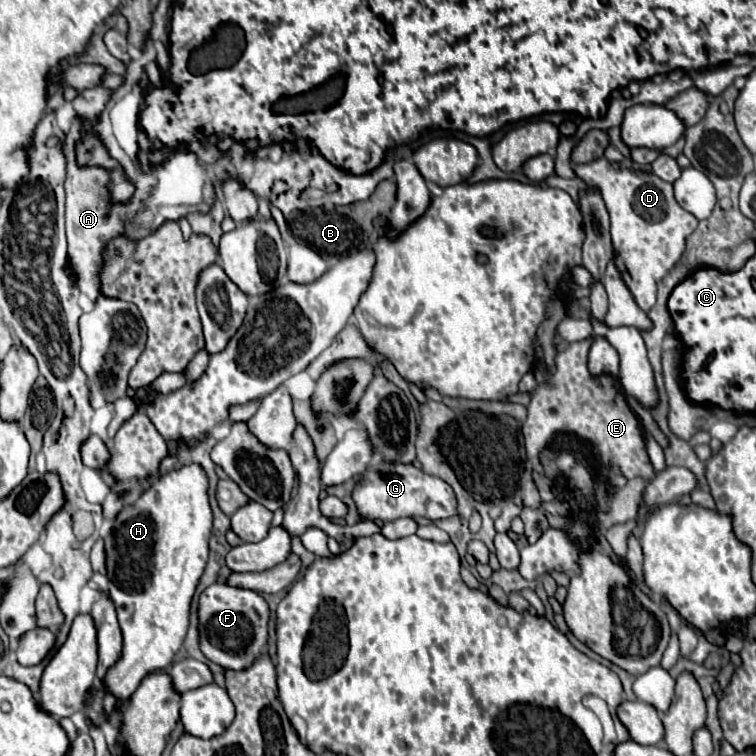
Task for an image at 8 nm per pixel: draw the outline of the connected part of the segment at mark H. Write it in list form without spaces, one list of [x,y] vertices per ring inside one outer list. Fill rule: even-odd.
[[[193,464],[193,466],[183,466],[181,470],[173,470],[169,472],[167,476],[161,476],[157,482],[153,482],[153,486],[149,490],[145,490],[135,502],[131,502],[129,506],[125,506],[121,510],[121,514],[117,516],[115,520],[115,526],[113,526],[113,536],[115,536],[115,550],[117,550],[117,556],[113,556],[111,560],[107,560],[107,574],[111,576],[109,580],[109,596],[113,598],[115,602],[115,608],[117,608],[117,616],[119,616],[119,624],[121,624],[121,632],[123,632],[123,650],[121,650],[121,656],[119,660],[107,670],[105,678],[101,680],[101,690],[103,692],[109,692],[117,698],[117,710],[121,710],[121,706],[131,698],[131,694],[137,690],[139,682],[149,676],[151,672],[159,672],[159,670],[165,670],[167,666],[171,666],[175,654],[181,650],[183,646],[183,640],[185,640],[185,634],[187,634],[187,626],[189,626],[189,608],[191,608],[191,598],[195,594],[195,588],[197,588],[197,582],[205,570],[205,564],[207,564],[207,556],[209,556],[209,536],[211,536],[211,526],[213,526],[213,514],[211,514],[211,508],[209,508],[209,498],[207,498],[207,476],[203,472],[203,468],[199,464]]]

